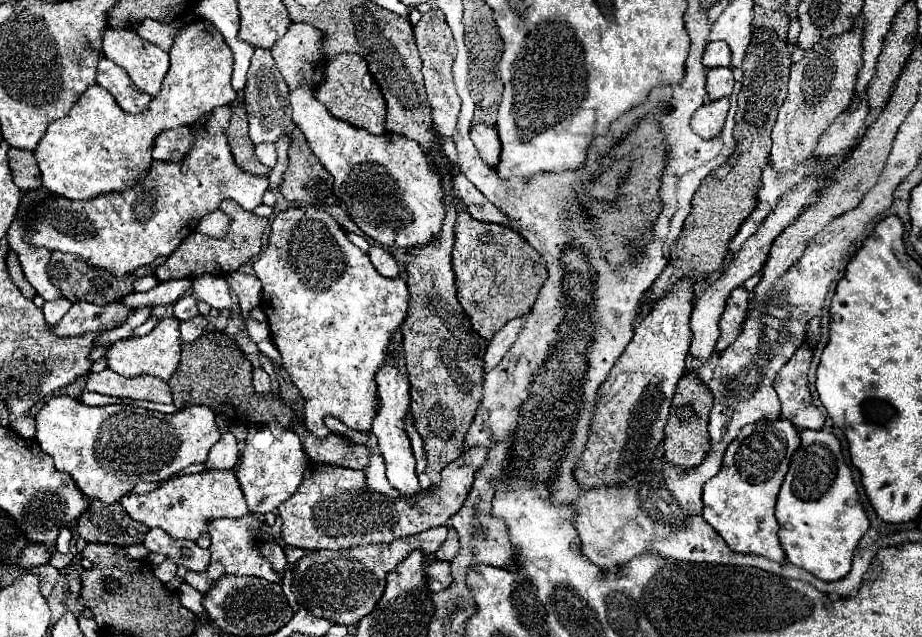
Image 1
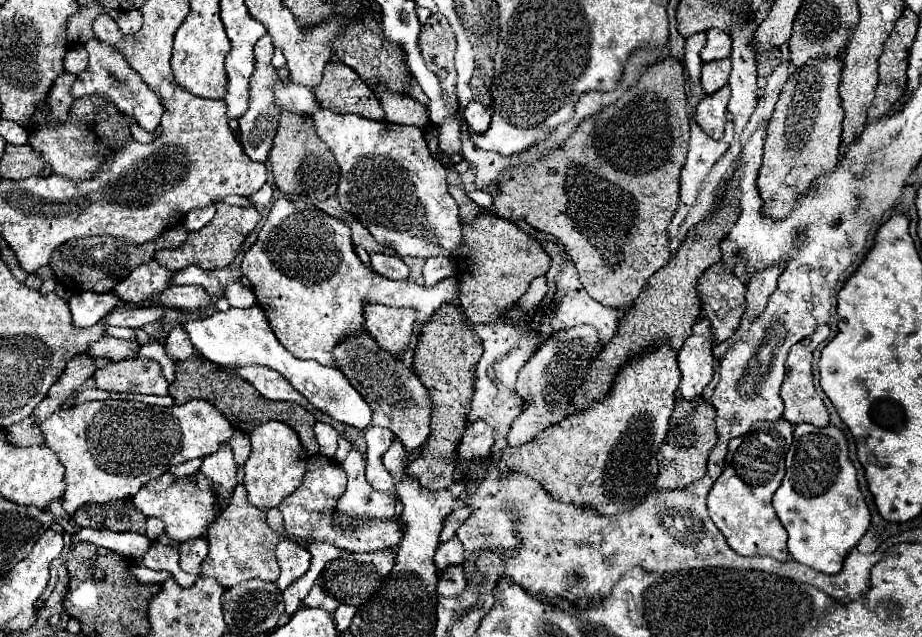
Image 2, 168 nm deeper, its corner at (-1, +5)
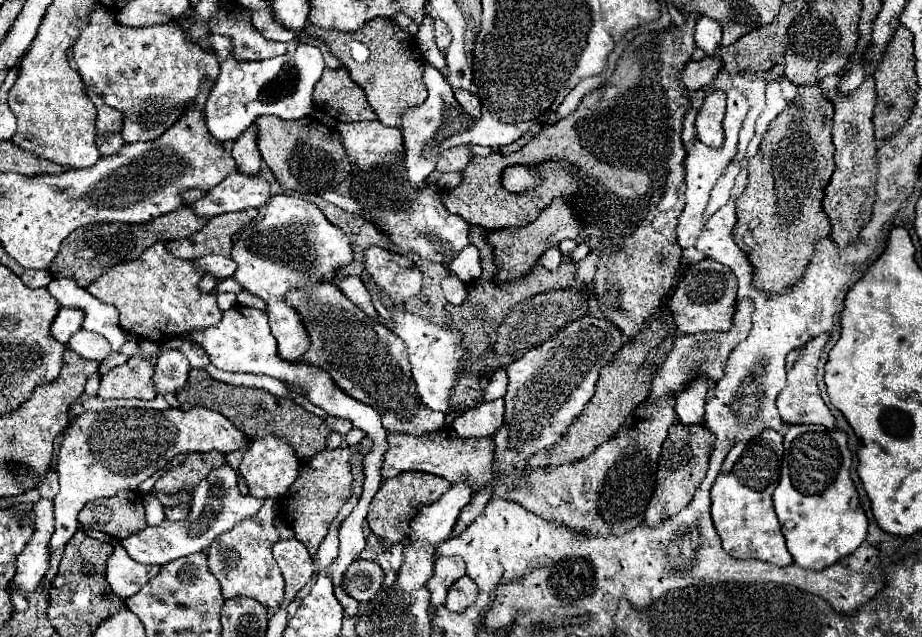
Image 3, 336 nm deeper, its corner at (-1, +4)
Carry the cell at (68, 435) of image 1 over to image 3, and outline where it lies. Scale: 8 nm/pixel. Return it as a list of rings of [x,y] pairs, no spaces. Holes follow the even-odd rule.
[[[194,406],[192,410],[184,412],[180,408],[168,408],[164,412],[144,410],[144,408],[112,408],[104,412],[84,412],[60,436],[60,448],[56,454],[56,472],[60,476],[60,492],[54,498],[54,512],[56,512],[56,530],[50,538],[50,550],[64,546],[72,534],[78,530],[78,512],[86,506],[86,502],[96,498],[116,496],[122,490],[138,490],[140,482],[162,470],[176,454],[190,454],[190,452],[234,452],[248,440],[240,430],[232,426],[228,418],[208,408]]]

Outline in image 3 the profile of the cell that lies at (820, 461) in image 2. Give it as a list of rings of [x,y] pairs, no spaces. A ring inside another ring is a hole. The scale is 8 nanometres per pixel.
[[[818,424],[790,426],[784,436],[784,462],[780,484],[774,490],[774,510],[786,536],[794,564],[822,570],[850,556],[866,538],[868,518],[850,476],[852,454],[842,430],[826,430]]]

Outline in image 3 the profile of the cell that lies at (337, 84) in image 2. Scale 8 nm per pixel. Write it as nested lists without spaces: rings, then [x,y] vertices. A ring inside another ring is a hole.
[[[344,68],[324,70],[320,82],[314,86],[314,104],[336,122],[376,120],[376,112],[368,106],[366,94],[352,82]]]

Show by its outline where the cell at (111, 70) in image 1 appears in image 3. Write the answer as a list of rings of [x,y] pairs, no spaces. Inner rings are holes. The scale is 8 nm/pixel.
[[[100,6],[94,8],[90,26],[82,30],[72,50],[82,82],[88,88],[96,90],[96,94],[104,98],[106,106],[116,108],[118,112],[124,114],[124,128],[120,132],[124,142],[156,140],[166,128],[170,128],[180,118],[184,108],[194,102],[198,94],[198,86],[206,78],[204,74],[208,74],[212,80],[218,78],[216,56],[210,52],[202,52],[192,42],[188,42],[176,22],[150,26],[150,28],[128,28],[116,22],[114,12]]]

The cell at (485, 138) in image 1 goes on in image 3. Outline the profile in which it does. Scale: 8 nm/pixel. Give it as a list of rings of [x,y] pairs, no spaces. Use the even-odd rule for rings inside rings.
[[[454,90],[454,94],[456,94],[456,100],[460,102],[460,106],[464,108],[464,112],[468,112],[470,116],[474,116],[474,118],[480,118],[480,100],[474,96],[474,94],[470,94],[470,92],[466,92],[466,90]]]

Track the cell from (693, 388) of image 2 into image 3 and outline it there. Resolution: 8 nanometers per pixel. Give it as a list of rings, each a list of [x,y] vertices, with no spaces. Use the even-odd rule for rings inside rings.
[[[692,382],[684,394],[676,394],[676,414],[682,424],[698,424],[704,420],[704,404],[708,394],[708,382]]]

